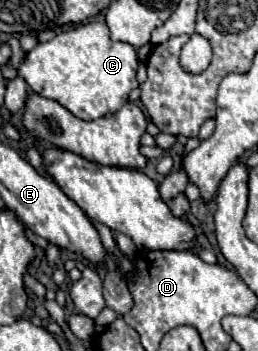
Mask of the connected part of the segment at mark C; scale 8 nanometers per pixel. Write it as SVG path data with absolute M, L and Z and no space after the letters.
M88 21L88 23L82 23L70 31L56 35L52 41L38 43L28 53L26 61L18 69L18 75L24 77L24 81L30 85L30 89L34 93L38 93L46 99L58 101L62 107L66 107L78 119L92 121L92 119L100 119L108 113L118 111L128 101L130 91L138 87L136 67L138 67L138 55L136 55L136 49L132 45L110 41L110 31L108 31L106 23Z

